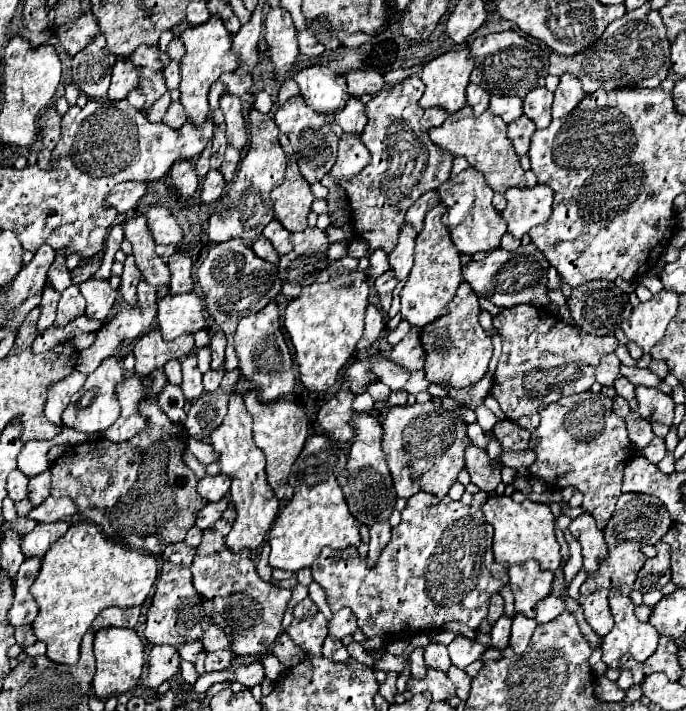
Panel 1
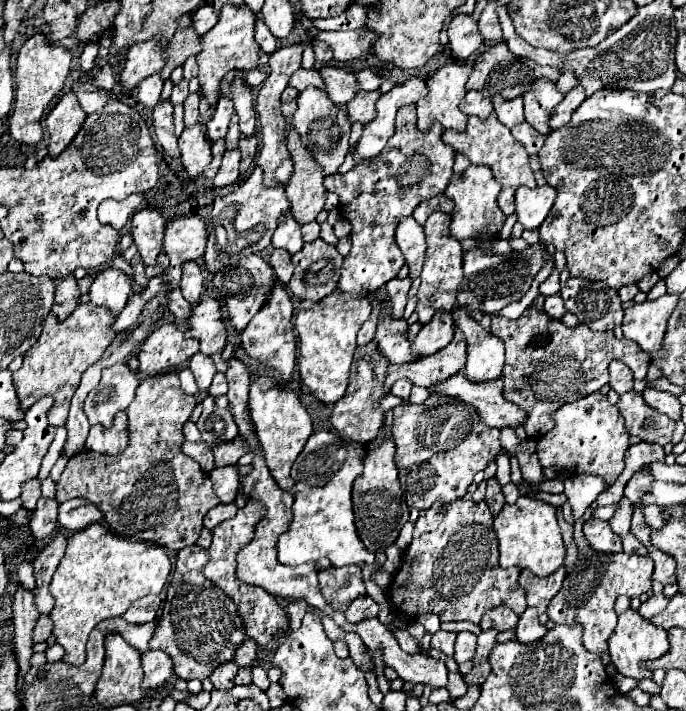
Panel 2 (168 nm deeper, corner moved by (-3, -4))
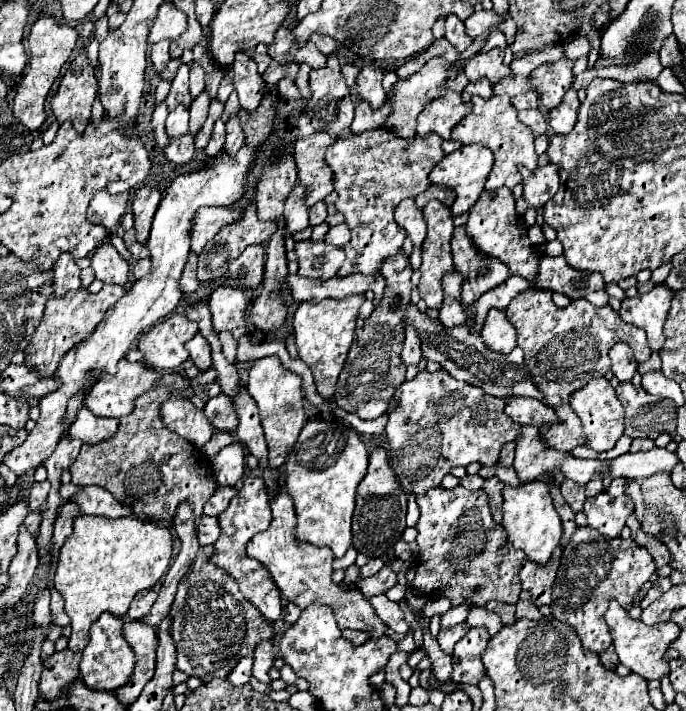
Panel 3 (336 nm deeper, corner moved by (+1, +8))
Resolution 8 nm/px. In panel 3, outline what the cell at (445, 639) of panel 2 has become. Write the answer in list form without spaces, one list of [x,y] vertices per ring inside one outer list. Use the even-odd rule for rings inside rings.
[[[467,604],[453,606],[451,610],[447,610],[447,612],[441,616],[441,630],[443,630],[443,628],[451,628],[453,624],[465,622],[467,614],[469,614],[469,606],[467,606]]]

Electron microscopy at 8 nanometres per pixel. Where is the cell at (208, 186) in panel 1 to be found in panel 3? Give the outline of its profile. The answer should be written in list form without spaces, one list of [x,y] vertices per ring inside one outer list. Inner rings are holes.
[[[235,116],[227,122],[227,140],[223,146],[223,150],[225,150],[223,156],[235,156],[237,150],[243,146],[243,140],[245,140],[245,136],[243,136],[243,130],[239,126],[239,118]]]

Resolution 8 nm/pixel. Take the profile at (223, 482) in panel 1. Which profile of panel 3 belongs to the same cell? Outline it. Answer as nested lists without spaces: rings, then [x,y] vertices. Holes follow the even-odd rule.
[[[239,442],[225,446],[213,460],[213,474],[221,486],[235,486],[245,474],[245,448]]]

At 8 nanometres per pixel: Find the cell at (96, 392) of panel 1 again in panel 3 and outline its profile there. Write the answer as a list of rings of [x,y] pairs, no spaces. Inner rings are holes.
[[[121,358],[117,374],[103,374],[93,382],[85,396],[85,408],[95,416],[121,418],[133,410],[133,400],[141,396],[141,392],[149,390],[159,376],[161,374],[141,362]]]

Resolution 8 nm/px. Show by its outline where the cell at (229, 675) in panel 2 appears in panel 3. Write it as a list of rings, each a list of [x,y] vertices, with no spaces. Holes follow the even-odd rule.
[[[241,658],[239,664],[227,674],[227,680],[231,684],[245,684],[251,678],[251,658]]]

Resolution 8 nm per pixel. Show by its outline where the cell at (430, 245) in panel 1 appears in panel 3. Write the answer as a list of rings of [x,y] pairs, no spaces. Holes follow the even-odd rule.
[[[431,200],[423,208],[423,216],[427,222],[427,238],[423,242],[423,264],[421,264],[421,282],[419,282],[419,294],[427,302],[429,308],[439,308],[443,300],[443,288],[441,288],[441,278],[445,272],[453,272],[453,258],[451,258],[451,246],[449,240],[453,236],[453,216],[445,204],[439,200]]]

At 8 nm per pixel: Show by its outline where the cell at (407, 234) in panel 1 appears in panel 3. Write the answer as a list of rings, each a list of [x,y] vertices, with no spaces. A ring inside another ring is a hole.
[[[413,198],[403,200],[397,210],[395,210],[395,222],[407,232],[409,240],[413,242],[413,246],[421,246],[427,234],[427,224],[423,220],[423,214],[419,208],[415,208]]]

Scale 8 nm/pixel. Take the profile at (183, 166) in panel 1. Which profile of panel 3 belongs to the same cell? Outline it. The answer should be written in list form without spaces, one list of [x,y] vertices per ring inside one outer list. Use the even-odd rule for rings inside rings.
[[[201,92],[195,100],[193,100],[193,104],[191,104],[191,108],[189,108],[189,112],[191,112],[191,120],[189,120],[189,134],[191,136],[195,136],[201,128],[203,128],[203,124],[205,124],[205,116],[207,116],[207,108],[209,108],[209,96],[207,96],[207,92]]]

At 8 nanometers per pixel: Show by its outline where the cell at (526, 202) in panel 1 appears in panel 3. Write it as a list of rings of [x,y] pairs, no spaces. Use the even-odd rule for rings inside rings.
[[[553,164],[535,168],[533,172],[521,168],[521,176],[523,176],[523,198],[531,208],[545,206],[559,190],[559,174],[557,168],[553,168]]]

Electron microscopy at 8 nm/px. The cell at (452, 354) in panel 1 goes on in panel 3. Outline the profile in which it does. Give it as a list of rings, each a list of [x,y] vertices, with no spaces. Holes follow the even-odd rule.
[[[489,310],[481,338],[485,346],[499,354],[509,354],[517,342],[515,342],[515,328],[505,320],[505,312],[501,310]]]

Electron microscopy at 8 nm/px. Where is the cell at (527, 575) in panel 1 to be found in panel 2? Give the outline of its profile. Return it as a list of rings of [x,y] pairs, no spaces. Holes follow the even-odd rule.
[[[563,566],[557,572],[553,572],[551,576],[547,576],[547,578],[537,578],[533,572],[521,570],[519,584],[523,586],[523,590],[527,594],[527,604],[535,606],[539,610],[541,624],[545,624],[549,620],[545,610],[547,610],[549,602],[553,600],[553,596],[561,590],[563,578],[565,578],[565,568]]]

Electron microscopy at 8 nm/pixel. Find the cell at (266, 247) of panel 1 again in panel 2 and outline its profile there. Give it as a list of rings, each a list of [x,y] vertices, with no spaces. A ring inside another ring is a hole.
[[[275,250],[269,258],[269,264],[273,266],[275,274],[279,276],[279,280],[283,284],[289,284],[291,276],[293,276],[293,264],[291,264],[291,256],[289,252],[281,252],[281,250]]]

